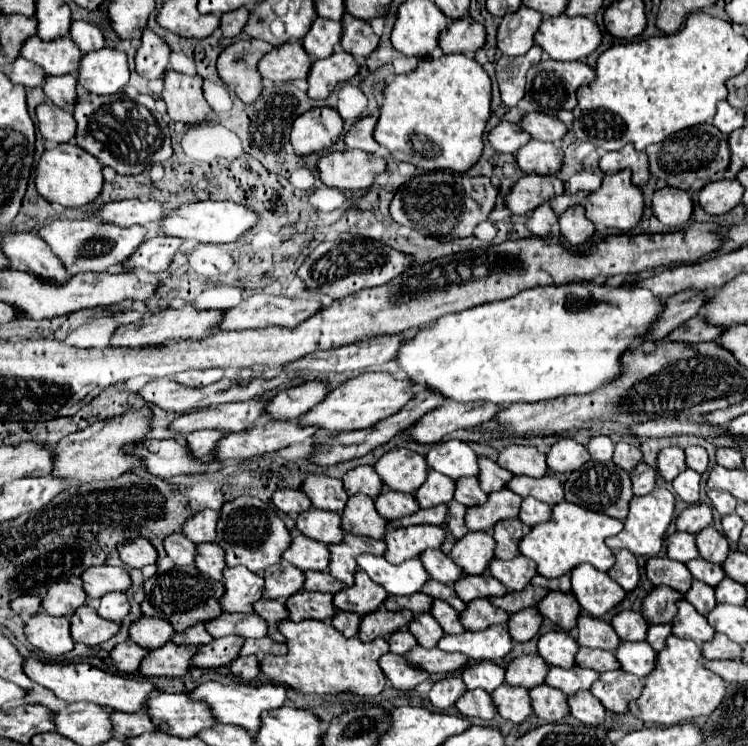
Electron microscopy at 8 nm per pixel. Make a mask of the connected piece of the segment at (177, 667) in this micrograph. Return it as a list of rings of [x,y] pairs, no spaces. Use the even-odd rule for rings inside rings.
[[[169,641],[169,645],[151,649],[145,655],[145,661],[139,665],[139,673],[145,677],[177,677],[189,669],[193,655],[193,645],[175,645]]]

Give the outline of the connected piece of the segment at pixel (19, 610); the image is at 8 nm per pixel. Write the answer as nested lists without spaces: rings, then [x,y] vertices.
[[[21,595],[21,597],[15,597],[13,601],[9,601],[9,607],[17,615],[33,615],[41,609],[41,599],[35,595]]]

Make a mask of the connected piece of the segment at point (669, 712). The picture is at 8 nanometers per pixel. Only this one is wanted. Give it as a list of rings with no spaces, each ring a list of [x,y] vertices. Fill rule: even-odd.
[[[667,637],[665,649],[657,653],[655,669],[645,677],[641,695],[629,703],[629,711],[651,725],[677,725],[709,715],[725,699],[725,681],[703,667],[703,655],[697,643]]]

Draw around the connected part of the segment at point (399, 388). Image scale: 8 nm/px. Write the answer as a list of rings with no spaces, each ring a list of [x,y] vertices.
[[[367,371],[357,375],[355,379],[349,379],[347,383],[335,387],[319,405],[315,405],[305,417],[303,425],[317,425],[325,427],[329,431],[353,431],[353,429],[365,429],[381,421],[383,417],[389,417],[397,413],[397,409],[403,409],[413,399],[413,385],[405,379],[395,379],[391,373],[385,371]]]

